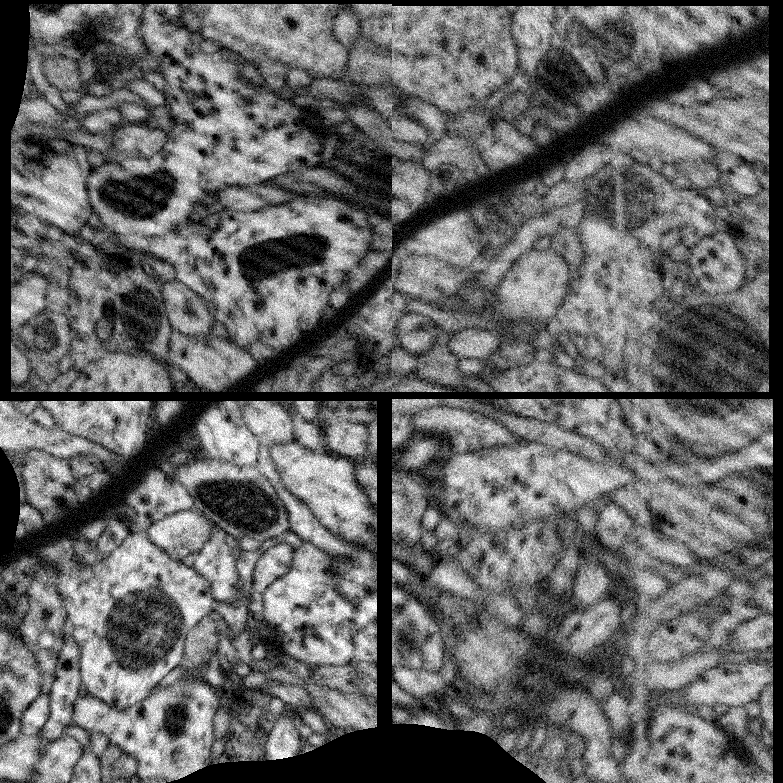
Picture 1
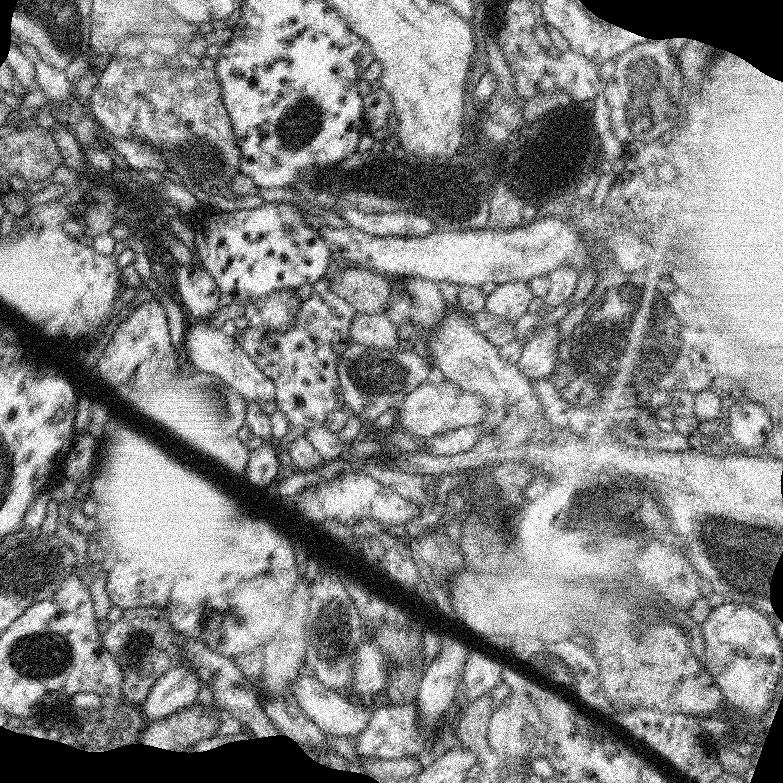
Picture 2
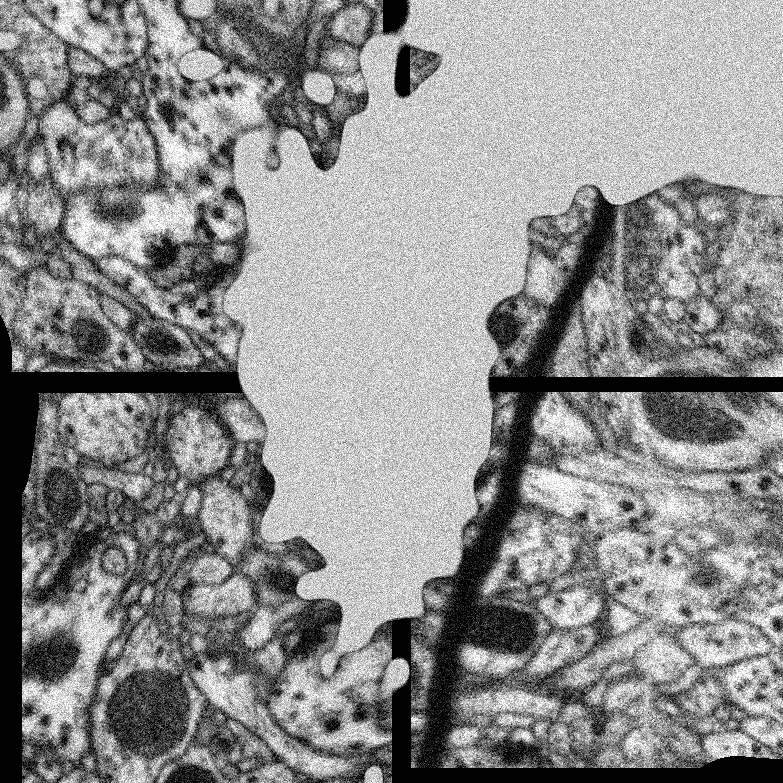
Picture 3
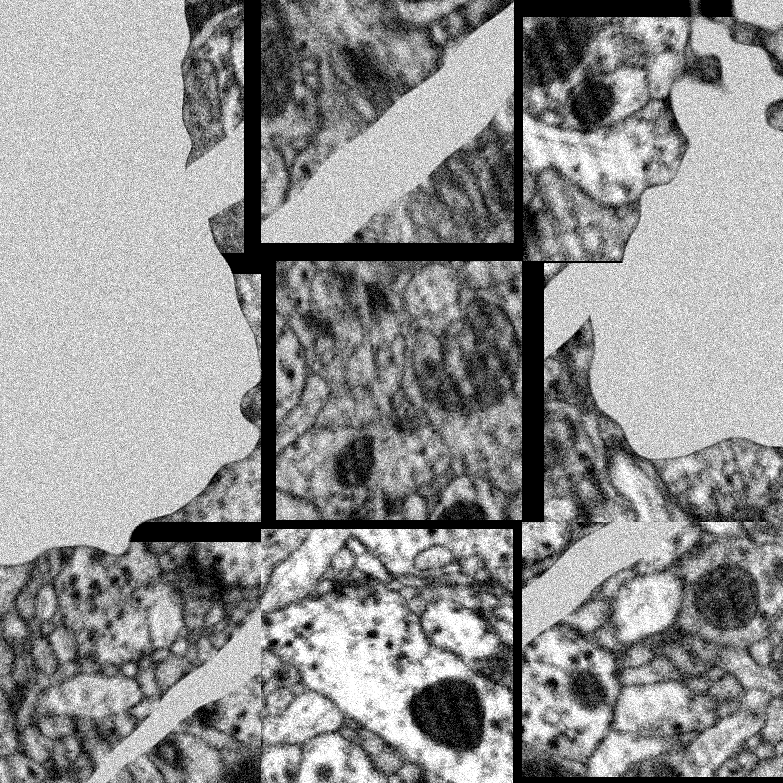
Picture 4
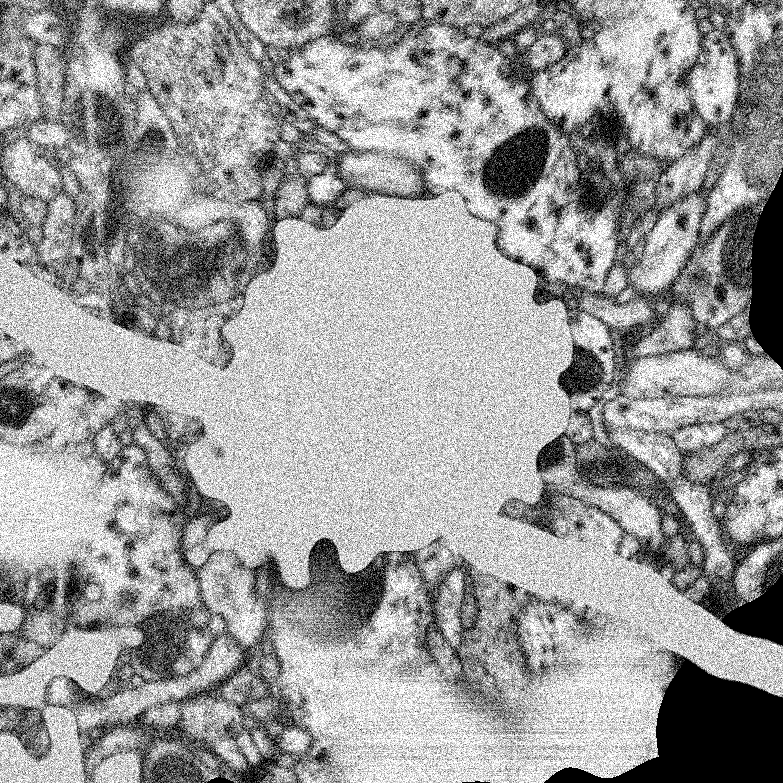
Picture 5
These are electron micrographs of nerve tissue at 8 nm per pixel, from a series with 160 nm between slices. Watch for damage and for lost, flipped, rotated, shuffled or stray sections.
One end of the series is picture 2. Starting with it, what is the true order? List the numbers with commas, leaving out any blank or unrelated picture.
2, 3, 1, 4, 5

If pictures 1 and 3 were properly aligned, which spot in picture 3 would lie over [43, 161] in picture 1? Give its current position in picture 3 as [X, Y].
[15, 154]

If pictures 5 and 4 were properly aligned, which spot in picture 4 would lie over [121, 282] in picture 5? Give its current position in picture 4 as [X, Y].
[390, 391]

